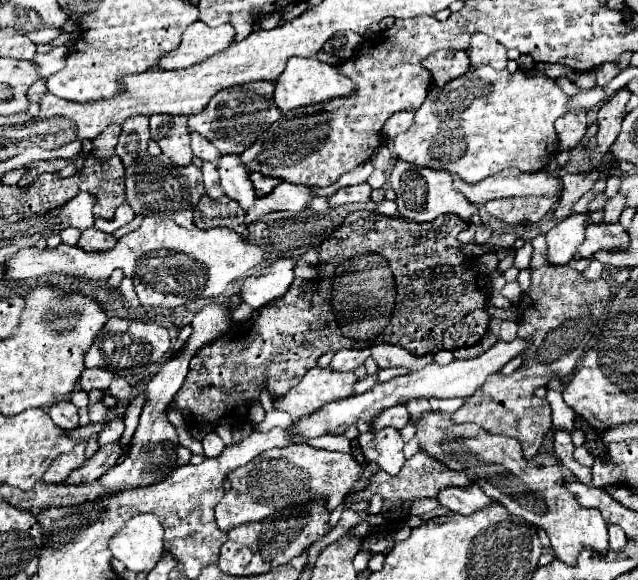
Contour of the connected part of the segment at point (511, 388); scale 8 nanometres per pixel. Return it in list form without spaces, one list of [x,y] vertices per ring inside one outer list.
[[[544,234],[532,240],[532,284],[530,290],[522,294],[522,322],[518,338],[526,338],[532,346],[522,354],[524,366],[510,376],[492,374],[486,378],[484,386],[474,392],[468,402],[452,416],[454,422],[474,422],[488,432],[520,438],[524,456],[530,460],[540,452],[544,436],[552,428],[552,410],[550,404],[534,396],[538,386],[546,386],[552,376],[568,376],[574,372],[576,362],[584,356],[586,344],[592,332],[594,318],[600,318],[608,300],[610,285],[606,280],[590,282],[580,272],[570,266],[550,268],[546,264],[546,238]]]

